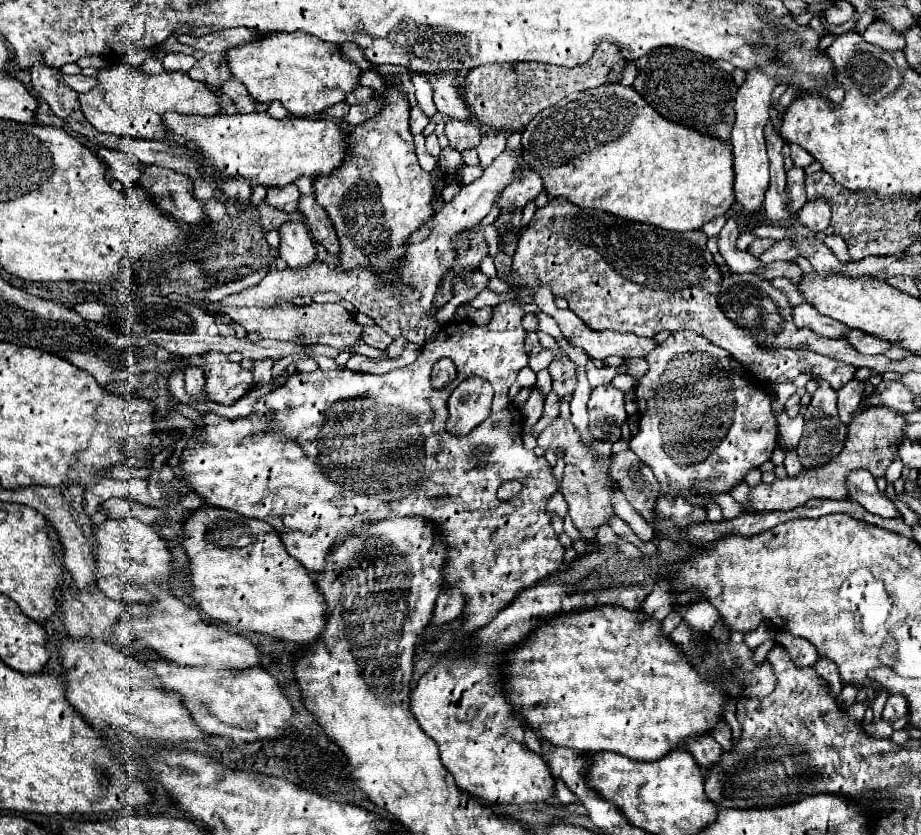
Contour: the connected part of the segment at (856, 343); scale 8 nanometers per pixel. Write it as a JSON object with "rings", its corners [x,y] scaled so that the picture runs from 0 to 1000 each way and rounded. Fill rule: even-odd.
{"rings":[[[923,396],[921,408],[936,425],[953,425],[953,423],[962,423],[964,418],[973,416],[973,411],[960,411],[960,406],[951,406],[947,401],[934,401],[934,396]]]}

